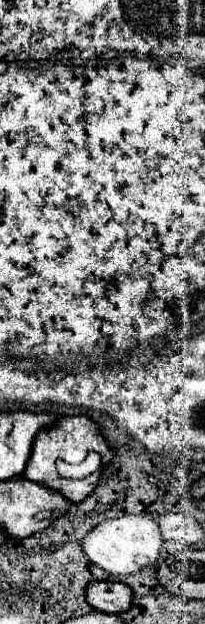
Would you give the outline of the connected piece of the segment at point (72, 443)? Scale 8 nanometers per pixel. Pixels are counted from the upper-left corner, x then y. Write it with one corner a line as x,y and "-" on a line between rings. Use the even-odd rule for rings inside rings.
75,415
75,417
61,417
57,421
55,427
47,429
47,431
41,431
35,439
35,445
33,445
33,451
31,451
31,457
29,457
29,463
25,467
25,473
23,477
25,479
31,479
31,481
39,481
41,485
47,485
51,489
59,489
69,501
73,503
79,503
83,501
87,495
91,495
103,475
103,469
113,461
115,457
115,449
105,441
105,437
101,435
101,427
89,419
87,415
-
87,453
99,453
101,455
101,461
103,461
103,467
83,479
65,479
57,473
57,467
55,467
55,461
57,459
63,459
63,461
69,461
69,463
79,463
87,457

